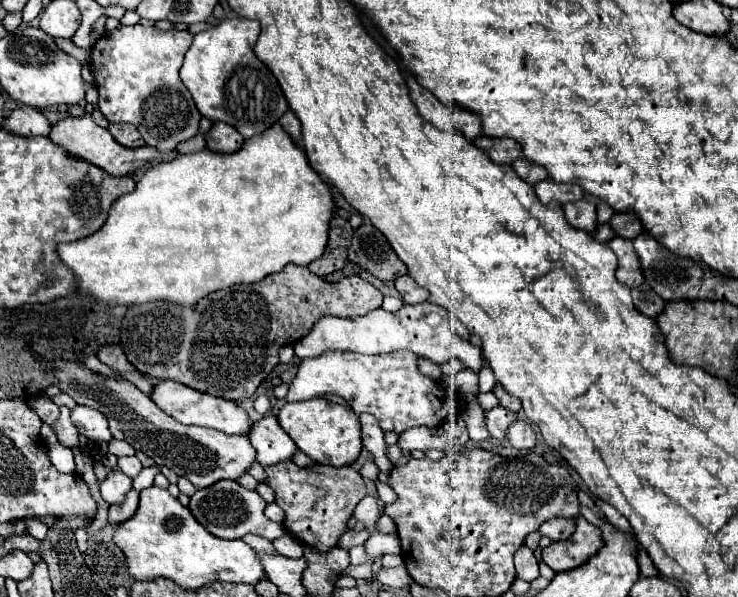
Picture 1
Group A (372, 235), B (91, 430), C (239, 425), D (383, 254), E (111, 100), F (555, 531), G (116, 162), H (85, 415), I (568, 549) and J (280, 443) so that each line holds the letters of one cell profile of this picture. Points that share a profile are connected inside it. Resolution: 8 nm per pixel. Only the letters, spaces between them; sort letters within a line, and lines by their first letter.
A D
B H
C
E
F
G
I
J

